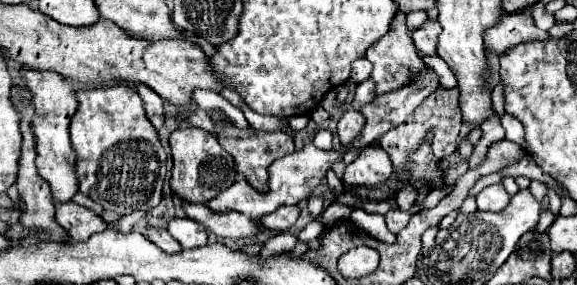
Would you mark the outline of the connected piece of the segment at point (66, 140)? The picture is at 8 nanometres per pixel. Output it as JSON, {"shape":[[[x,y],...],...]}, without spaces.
{"shape":[[[26,71],[24,87],[32,93],[30,99],[36,107],[36,115],[32,117],[34,135],[36,135],[36,167],[38,173],[50,183],[54,201],[68,203],[78,193],[78,173],[76,173],[76,155],[70,141],[70,117],[74,115],[78,101],[74,97],[72,85],[56,73],[50,71]]]}

